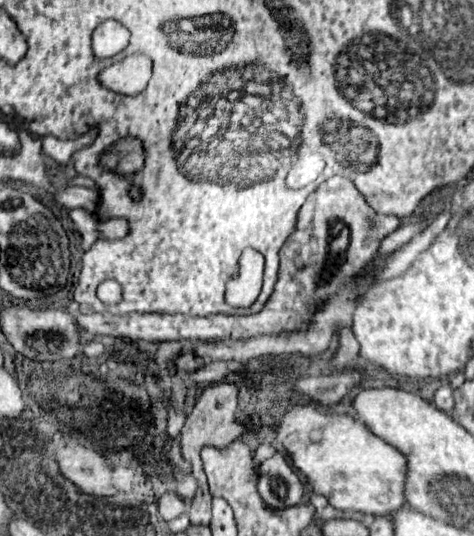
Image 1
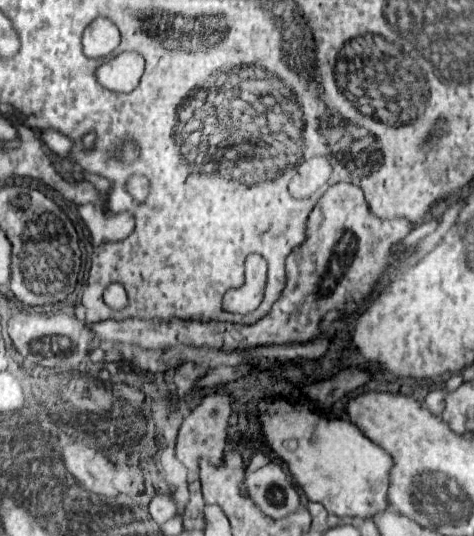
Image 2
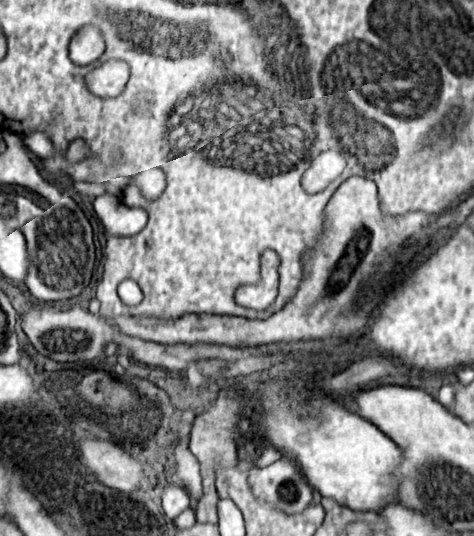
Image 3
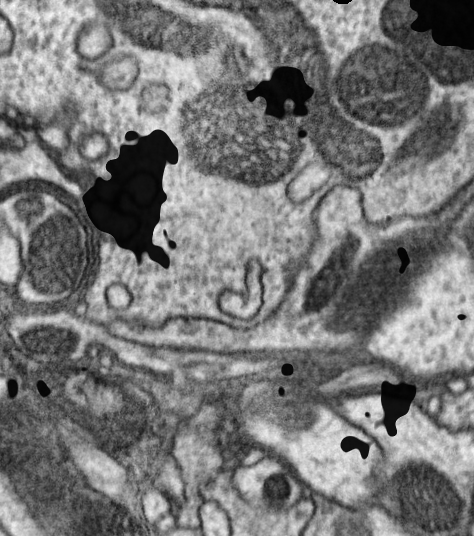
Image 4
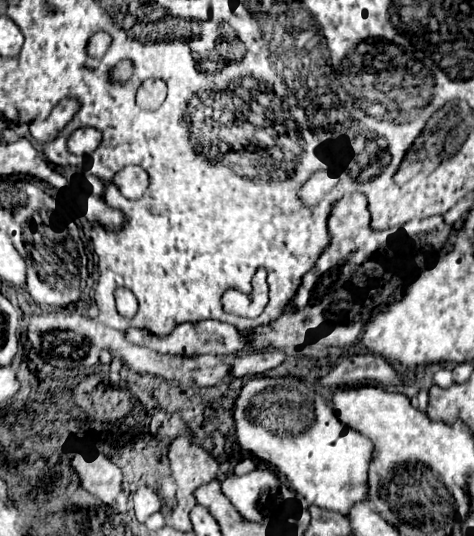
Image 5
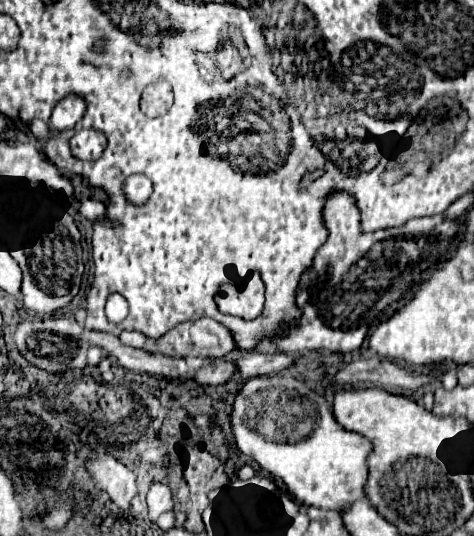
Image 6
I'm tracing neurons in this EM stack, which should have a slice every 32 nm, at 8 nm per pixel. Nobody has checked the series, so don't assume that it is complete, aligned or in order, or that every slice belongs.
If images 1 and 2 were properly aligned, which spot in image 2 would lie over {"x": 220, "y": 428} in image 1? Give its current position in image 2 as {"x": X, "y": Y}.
{"x": 216, "y": 435}

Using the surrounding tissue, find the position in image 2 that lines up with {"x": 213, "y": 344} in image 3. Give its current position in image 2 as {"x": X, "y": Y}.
{"x": 199, "y": 350}

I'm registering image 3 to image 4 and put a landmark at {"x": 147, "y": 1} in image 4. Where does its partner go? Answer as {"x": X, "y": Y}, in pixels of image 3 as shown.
{"x": 137, "y": 7}

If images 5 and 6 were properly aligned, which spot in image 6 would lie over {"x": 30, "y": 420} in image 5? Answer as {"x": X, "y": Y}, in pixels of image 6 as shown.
{"x": 27, "y": 422}

